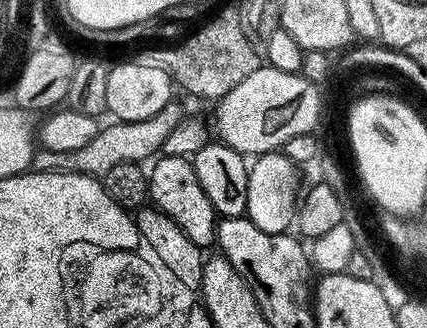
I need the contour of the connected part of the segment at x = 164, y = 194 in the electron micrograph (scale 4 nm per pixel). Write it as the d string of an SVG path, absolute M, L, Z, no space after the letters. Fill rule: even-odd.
M158 155L148 169L149 200L152 207L159 209L195 246L202 250L214 247L217 238L217 221L219 219L215 206L211 206L211 198L207 198L203 186L199 186L199 178L195 175L195 166L188 156Z

